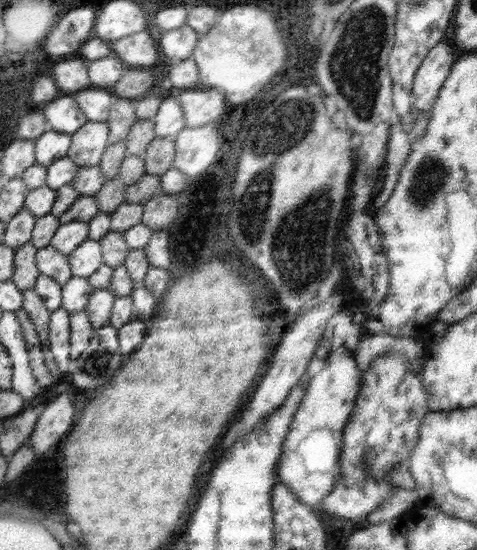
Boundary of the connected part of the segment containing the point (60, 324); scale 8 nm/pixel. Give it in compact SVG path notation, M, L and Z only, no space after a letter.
M62 306L51 312L49 322L50 350L61 373L71 370L71 366L73 365L70 358L69 320L69 312Z

